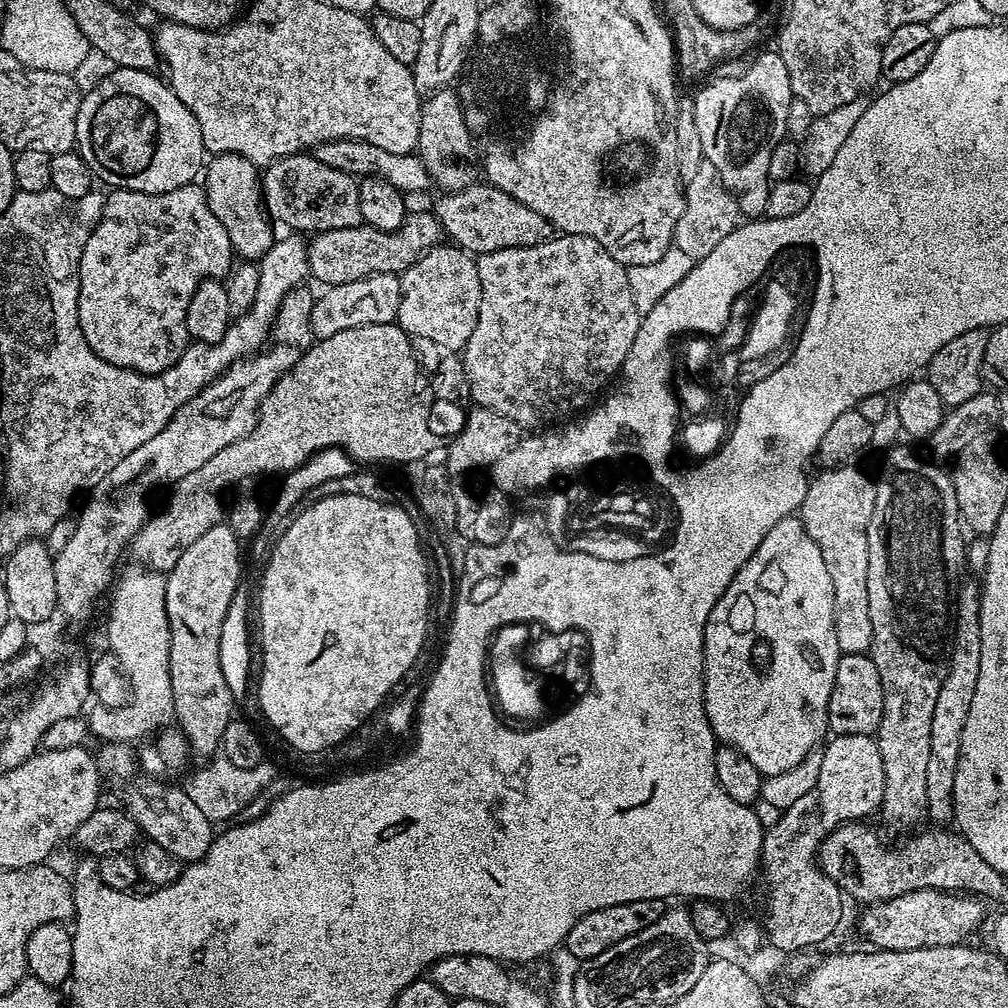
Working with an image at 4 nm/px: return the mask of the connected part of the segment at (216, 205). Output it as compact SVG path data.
M217 153L205 165L202 187L211 213L222 223L233 253L248 262L259 261L275 244L276 234L264 204L263 181L257 165L240 155Z

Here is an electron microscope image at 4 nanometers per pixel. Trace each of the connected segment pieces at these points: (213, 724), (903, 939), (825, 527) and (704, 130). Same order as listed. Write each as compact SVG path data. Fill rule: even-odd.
M226 522L215 524L210 530L206 530L206 534L202 534L197 538L193 544L185 547L182 558L178 558L178 562L172 568L172 571L167 573L164 581L164 593L166 594L166 618L170 626L170 686L172 687L172 711L171 715L176 716L175 723L178 725L181 732L184 733L188 740L188 747L193 753L196 752L204 758L212 758L217 755L220 747L220 739L222 734L226 734L226 726L234 719L234 712L232 712L232 705L234 699L226 684L226 677L222 675L222 658L218 658L218 646L222 638L222 622L226 622L226 610L230 610L230 602L234 598L234 594L241 587L240 584L240 544L242 544L241 537L234 534L234 530Z
M940 888L914 890L886 902L867 905L860 916L860 932L876 950L918 950L965 943L984 920L985 901L975 894L944 892Z
M837 466L820 470L808 482L806 498L798 513L800 521L806 526L806 534L818 542L818 550L822 550L822 558L826 562L826 570L830 573L830 582L834 582L834 598L836 599L836 625L834 634L838 638L838 646L843 654L867 653L872 646L874 626L870 622L870 594L866 594L866 570L870 566L870 542L868 527L874 514L874 498L876 497L876 480L866 473L859 472L856 466Z
M772 50L762 53L741 76L724 76L706 85L692 100L704 159L718 170L722 186L732 191L745 217L760 218L767 210L770 158L788 136L786 114L792 99L786 62L779 51Z

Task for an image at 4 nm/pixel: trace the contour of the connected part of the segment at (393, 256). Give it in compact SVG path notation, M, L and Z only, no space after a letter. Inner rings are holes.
M411 211L396 231L374 230L365 224L315 233L307 243L309 275L325 287L346 285L362 281L374 274L401 274L417 261L417 258L437 247L443 241L443 228L433 211Z

